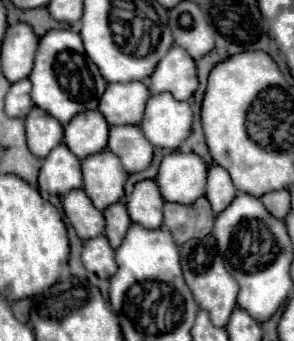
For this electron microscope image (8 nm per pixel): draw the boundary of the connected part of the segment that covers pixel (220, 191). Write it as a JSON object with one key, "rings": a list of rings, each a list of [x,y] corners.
{"rings":[[[213,164],[209,168],[209,180],[207,180],[207,190],[205,190],[205,198],[209,200],[213,214],[217,216],[219,212],[223,212],[233,202],[235,196],[237,196],[237,188],[233,186],[229,172]]]}

